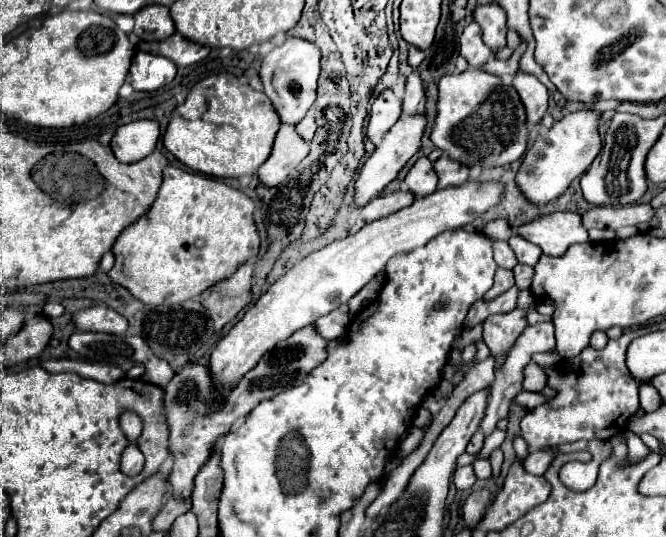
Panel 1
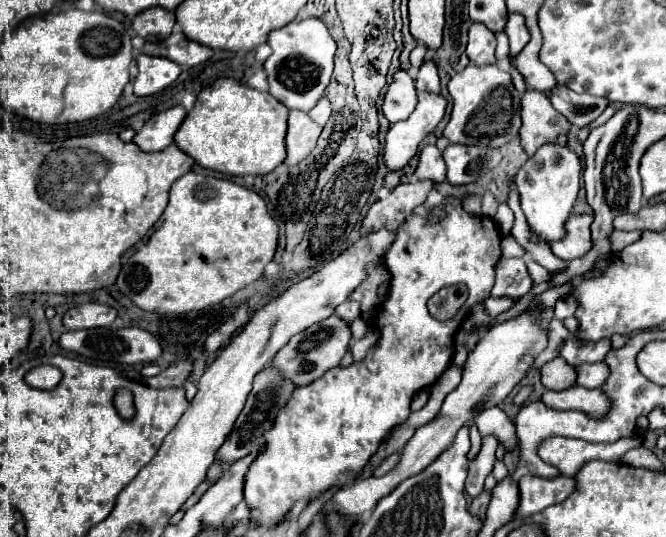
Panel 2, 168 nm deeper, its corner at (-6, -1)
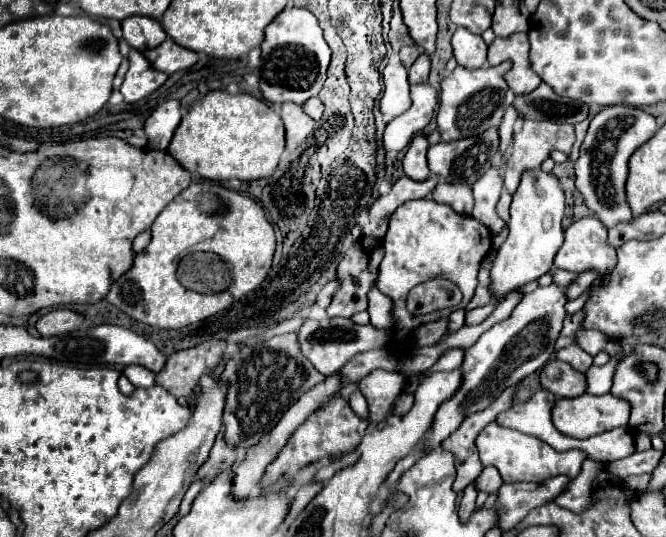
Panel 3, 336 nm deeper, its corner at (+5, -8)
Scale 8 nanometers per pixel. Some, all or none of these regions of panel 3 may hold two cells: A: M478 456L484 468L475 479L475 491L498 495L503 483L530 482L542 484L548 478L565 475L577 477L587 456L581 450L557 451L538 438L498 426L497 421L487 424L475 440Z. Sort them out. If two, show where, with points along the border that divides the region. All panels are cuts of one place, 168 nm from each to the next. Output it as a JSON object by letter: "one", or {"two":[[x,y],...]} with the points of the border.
{"A":{"two":[[484,467],[492,465],[498,471],[503,482]]}}

